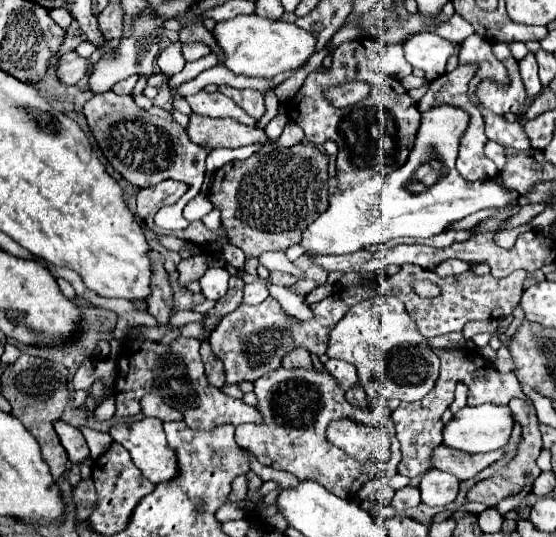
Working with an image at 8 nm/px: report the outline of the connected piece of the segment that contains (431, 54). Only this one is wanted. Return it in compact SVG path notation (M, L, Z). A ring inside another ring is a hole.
M418 32L402 42L406 60L426 72L426 80L434 80L446 72L446 60L454 54L458 44L452 44L436 34Z

